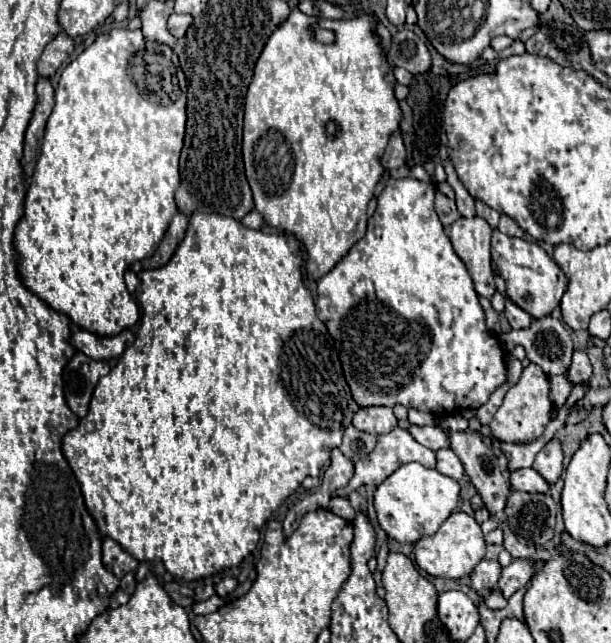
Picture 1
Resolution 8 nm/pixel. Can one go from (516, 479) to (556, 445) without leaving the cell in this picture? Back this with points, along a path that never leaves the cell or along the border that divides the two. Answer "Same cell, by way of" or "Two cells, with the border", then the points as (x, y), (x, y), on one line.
Two cells, with the border (532, 467), (534, 468), (534, 470), (537, 470), (544, 477), (544, 480), (546, 480), (546, 482), (549, 482), (551, 485)

